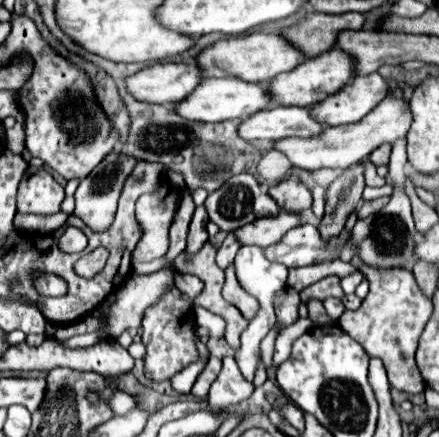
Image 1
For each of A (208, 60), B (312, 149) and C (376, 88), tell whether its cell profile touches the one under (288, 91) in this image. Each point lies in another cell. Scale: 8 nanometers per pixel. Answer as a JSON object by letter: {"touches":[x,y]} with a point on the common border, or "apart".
{"A":{"touches":[285,71]},"B":"apart","C":{"touches":[333,93]}}

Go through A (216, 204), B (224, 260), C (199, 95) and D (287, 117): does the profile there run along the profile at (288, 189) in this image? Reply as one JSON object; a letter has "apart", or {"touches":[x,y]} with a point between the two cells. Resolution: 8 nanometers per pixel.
{"A":{"touches":[273,198]},"B":"apart","C":"apart","D":"apart"}

